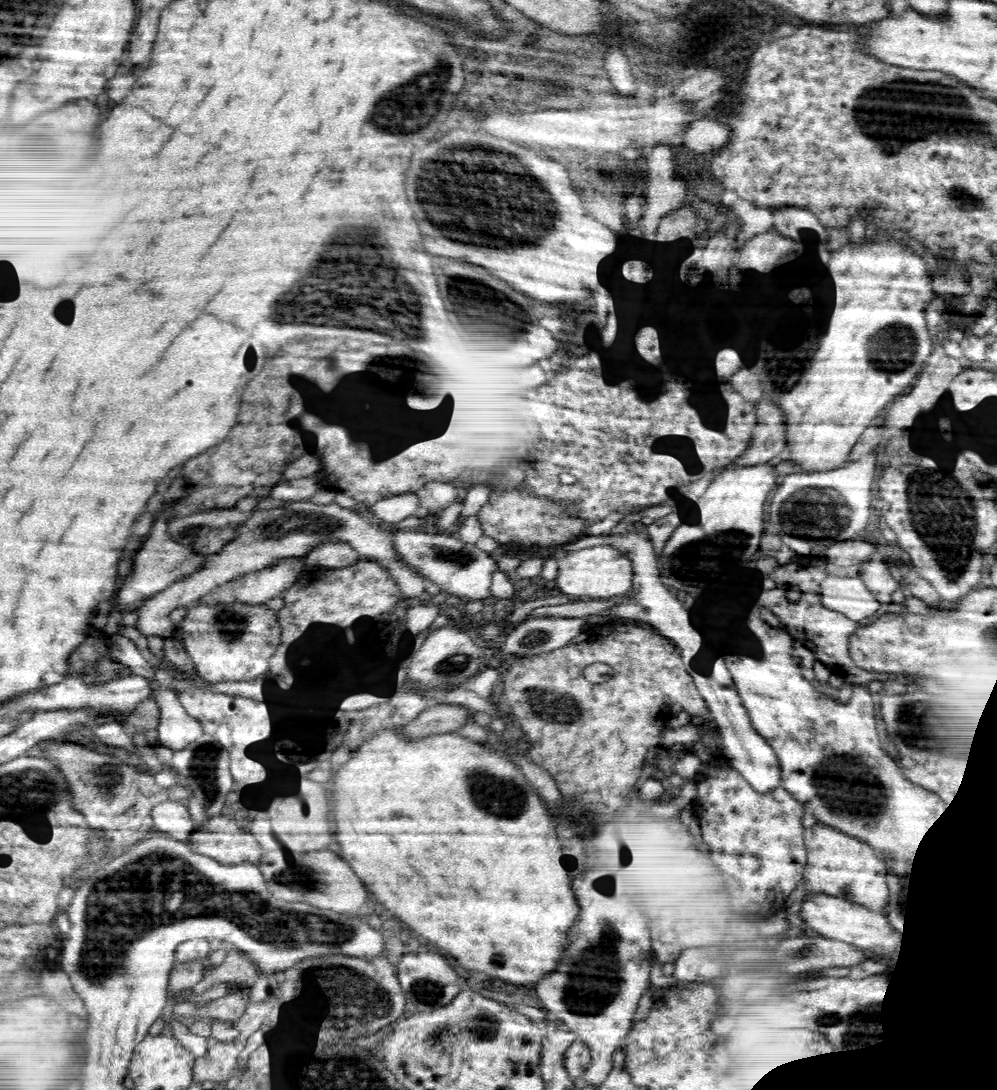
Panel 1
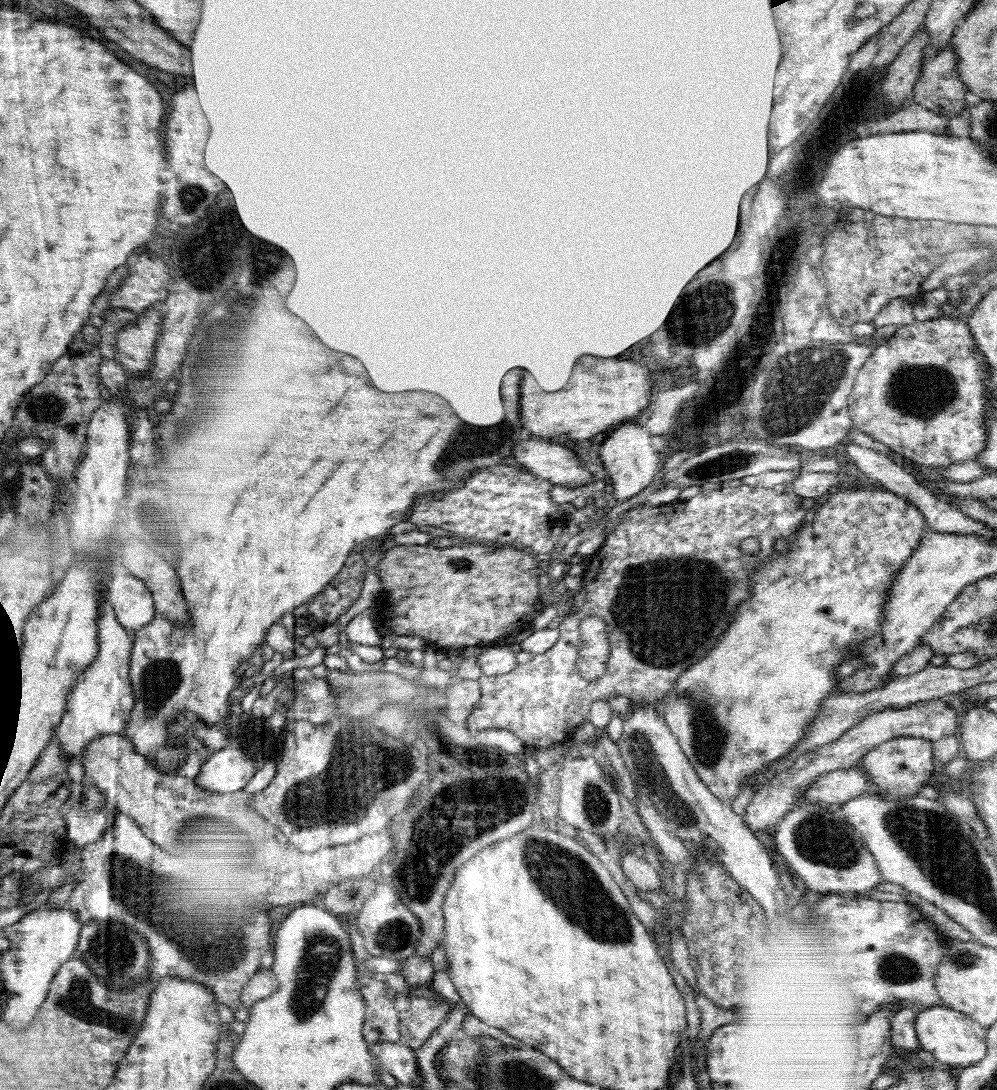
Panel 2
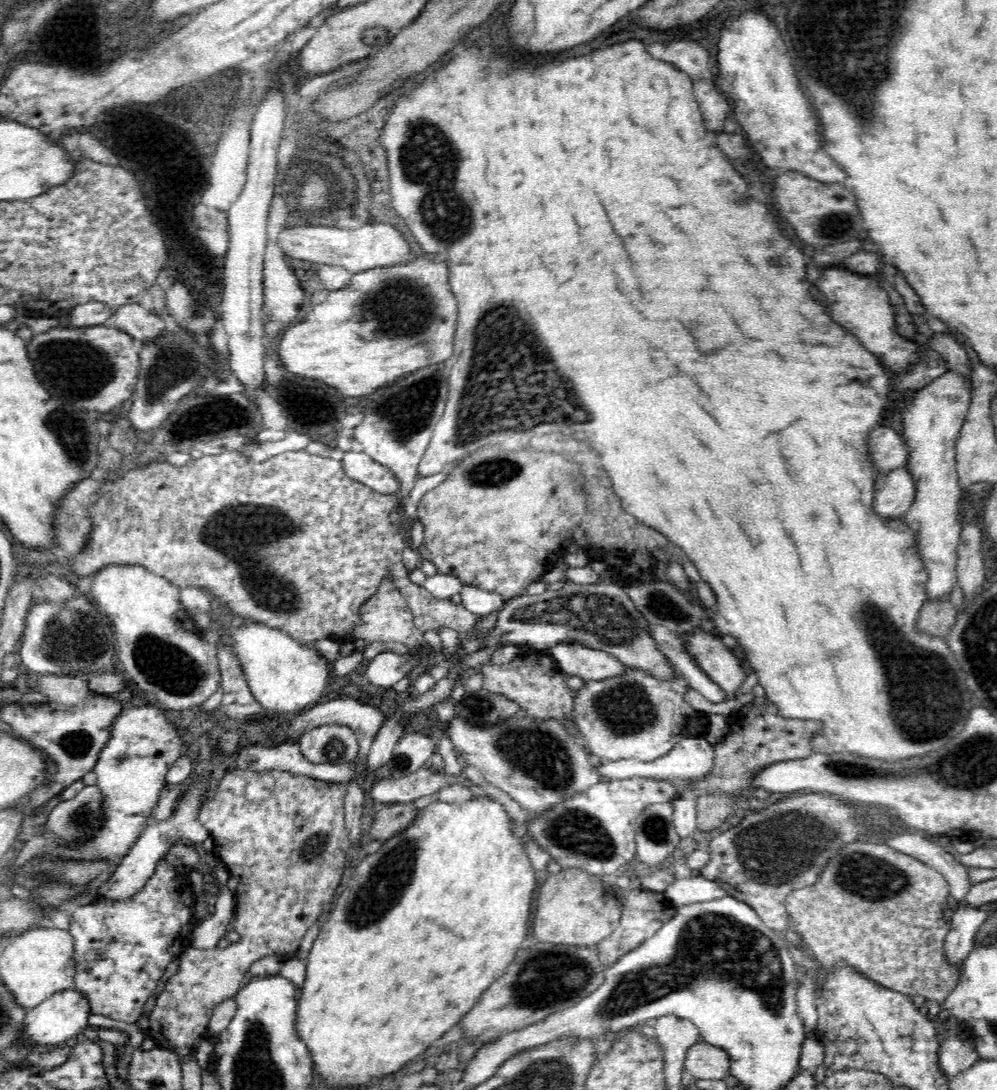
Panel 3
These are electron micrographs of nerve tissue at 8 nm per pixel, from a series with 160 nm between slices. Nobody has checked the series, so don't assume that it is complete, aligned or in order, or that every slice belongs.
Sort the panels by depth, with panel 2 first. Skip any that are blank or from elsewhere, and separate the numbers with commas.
2, 3, 1

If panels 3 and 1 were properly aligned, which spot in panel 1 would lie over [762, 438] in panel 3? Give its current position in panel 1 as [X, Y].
[87, 361]

